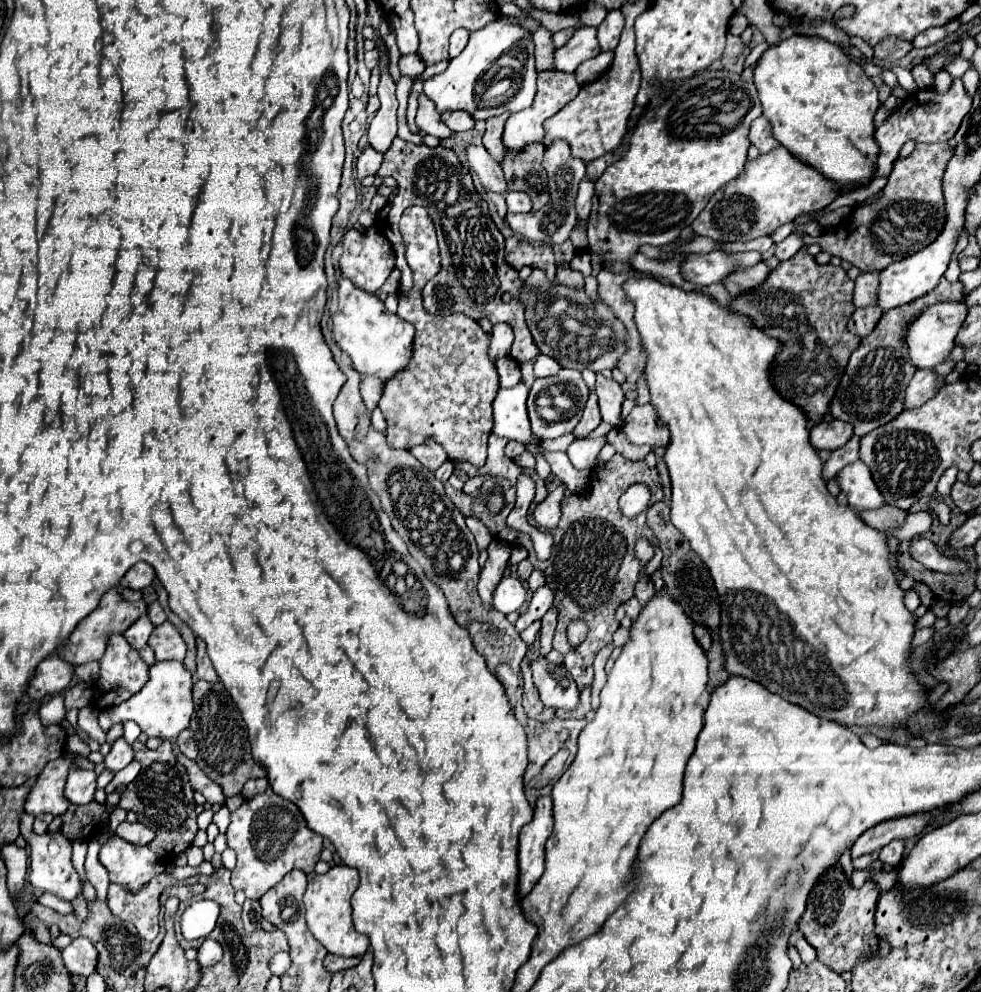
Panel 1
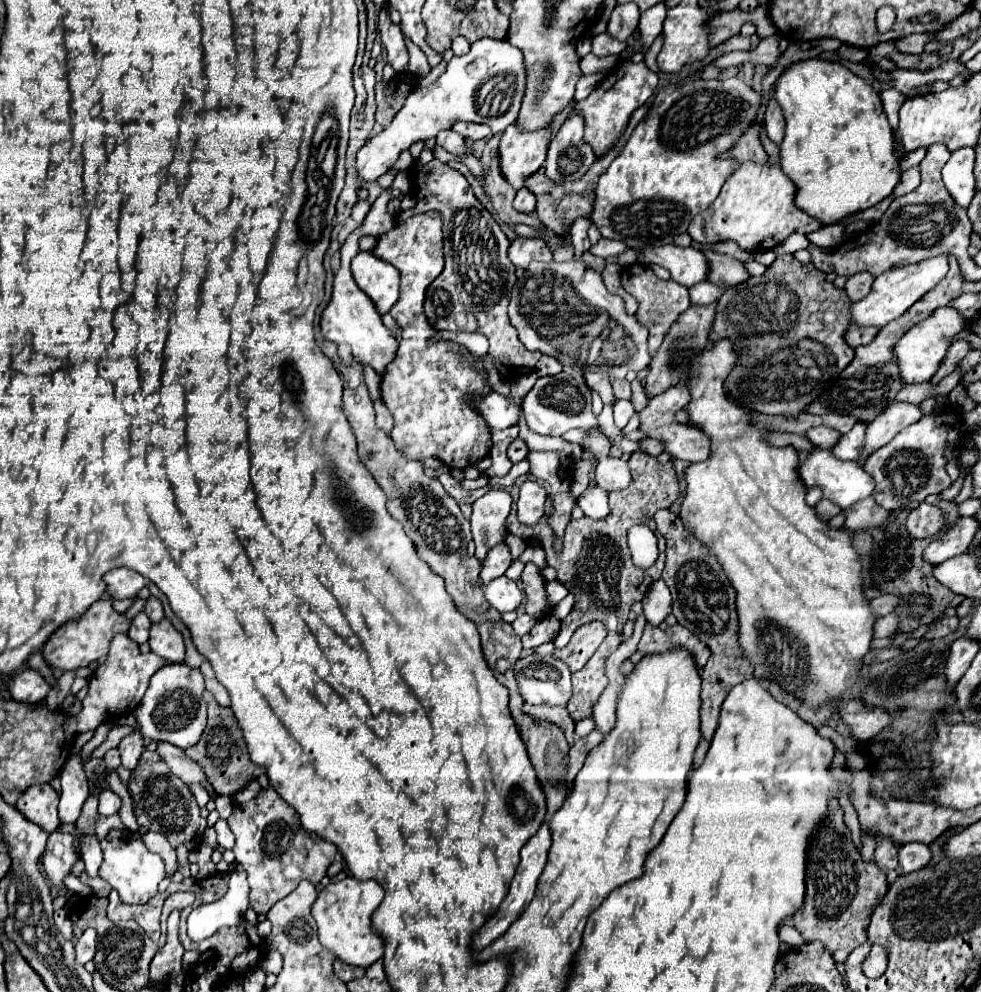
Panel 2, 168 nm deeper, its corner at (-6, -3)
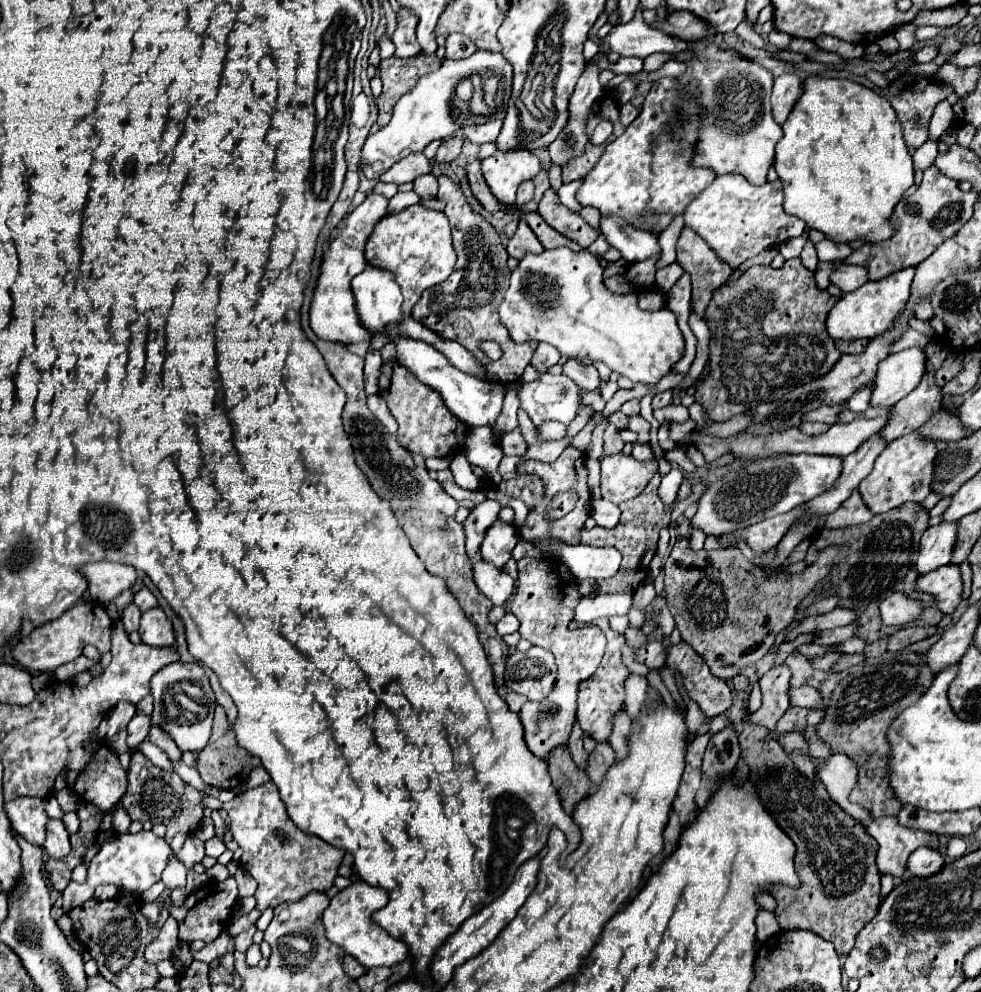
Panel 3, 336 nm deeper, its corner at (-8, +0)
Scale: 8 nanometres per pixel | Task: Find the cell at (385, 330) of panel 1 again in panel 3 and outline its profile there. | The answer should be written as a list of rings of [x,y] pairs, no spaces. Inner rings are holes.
[[[367,194],[365,202],[347,214],[341,230],[331,240],[329,250],[323,252],[317,286],[313,290],[313,300],[309,306],[311,330],[317,336],[321,336],[323,340],[353,344],[353,342],[361,342],[361,340],[371,338],[371,334],[359,322],[359,316],[355,310],[355,300],[351,294],[351,280],[353,280],[353,276],[361,274],[367,266],[367,262],[363,258],[363,248],[365,248],[365,242],[367,242],[369,234],[373,232],[375,224],[387,214],[387,204],[389,204],[389,200],[385,196]]]

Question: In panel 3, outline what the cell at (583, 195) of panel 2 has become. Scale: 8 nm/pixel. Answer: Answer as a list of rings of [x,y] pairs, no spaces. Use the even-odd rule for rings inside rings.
[[[547,190],[539,202],[539,214],[551,228],[575,240],[581,248],[587,248],[599,236],[599,232],[595,232],[595,228],[591,228],[577,212],[565,208],[553,190]]]

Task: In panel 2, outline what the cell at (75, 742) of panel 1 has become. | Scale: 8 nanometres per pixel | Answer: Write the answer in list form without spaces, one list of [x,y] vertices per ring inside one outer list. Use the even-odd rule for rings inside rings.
[[[114,726],[106,740],[92,752],[91,757],[103,758],[110,749],[117,748],[121,740],[133,730],[134,728],[131,726]]]

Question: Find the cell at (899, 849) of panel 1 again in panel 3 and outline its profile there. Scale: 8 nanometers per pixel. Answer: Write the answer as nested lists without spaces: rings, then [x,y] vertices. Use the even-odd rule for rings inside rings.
[[[917,848],[917,852],[913,852],[913,856],[909,858],[909,864],[907,864],[909,872],[919,878],[935,876],[937,872],[941,872],[941,866],[945,866],[945,860],[933,848]]]

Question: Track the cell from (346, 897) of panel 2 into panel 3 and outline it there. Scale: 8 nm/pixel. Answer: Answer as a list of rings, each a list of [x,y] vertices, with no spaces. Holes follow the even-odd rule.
[[[359,880],[351,886],[347,886],[345,890],[341,890],[335,898],[331,898],[329,908],[323,912],[323,926],[325,926],[325,934],[327,938],[341,946],[347,954],[351,954],[353,958],[357,958],[365,968],[373,968],[373,966],[393,966],[403,962],[409,956],[409,948],[403,940],[397,940],[393,936],[389,936],[379,924],[373,922],[373,912],[385,908],[385,904],[389,902],[389,894],[381,888],[369,886],[367,882]]]

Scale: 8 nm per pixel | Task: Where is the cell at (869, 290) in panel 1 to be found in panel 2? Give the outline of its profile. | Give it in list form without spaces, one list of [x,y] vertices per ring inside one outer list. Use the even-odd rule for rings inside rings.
[[[855,273],[847,279],[845,283],[845,291],[849,295],[851,301],[863,299],[867,295],[867,291],[871,291],[871,283],[875,281],[875,277],[871,273]]]

